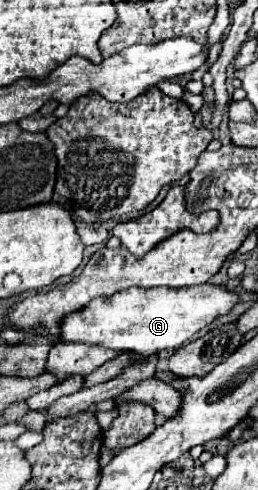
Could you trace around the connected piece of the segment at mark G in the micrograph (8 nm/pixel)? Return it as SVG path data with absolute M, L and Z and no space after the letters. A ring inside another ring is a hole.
M192 285L182 289L126 289L110 301L94 299L86 309L66 317L62 325L62 341L86 341L86 345L110 345L110 349L140 355L182 347L192 335L212 321L228 315L238 303L238 295L222 285Z

